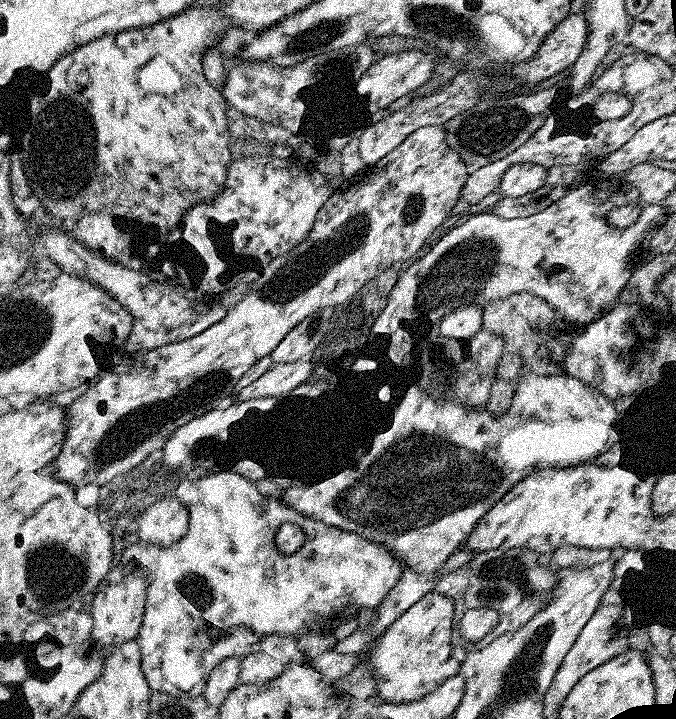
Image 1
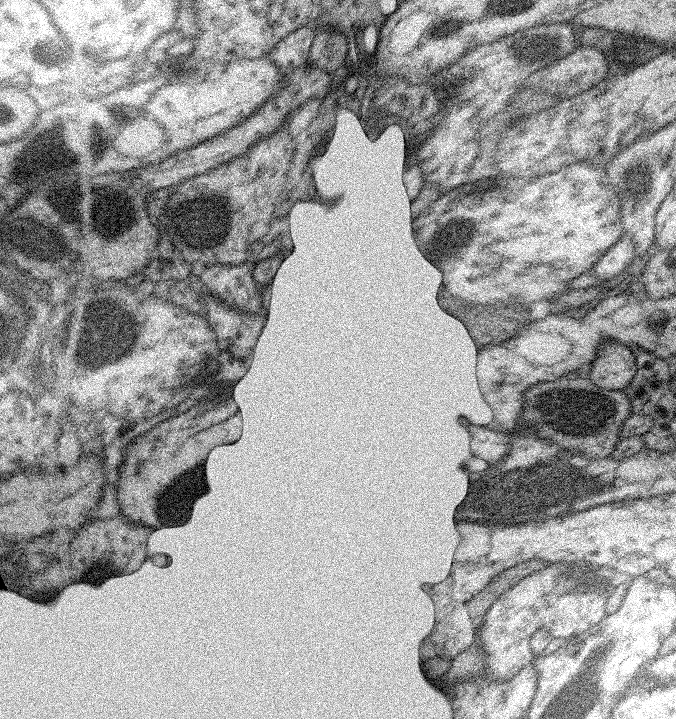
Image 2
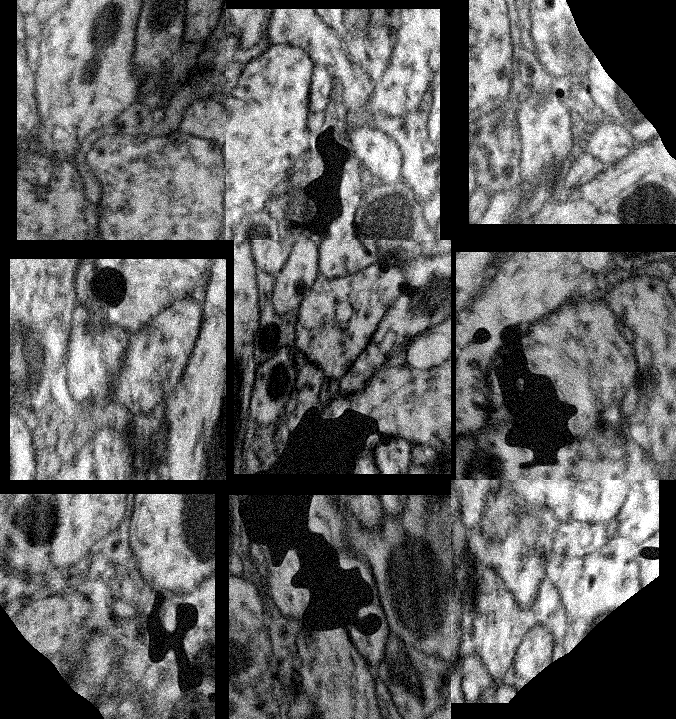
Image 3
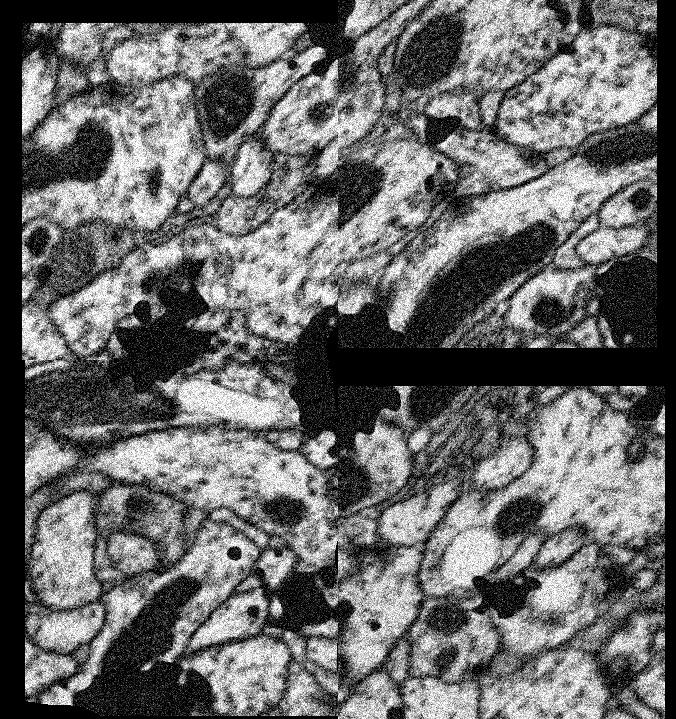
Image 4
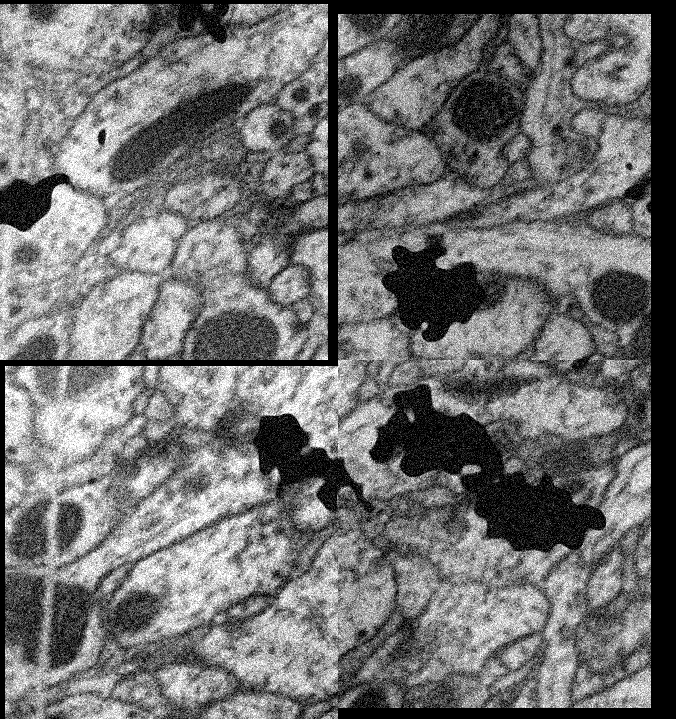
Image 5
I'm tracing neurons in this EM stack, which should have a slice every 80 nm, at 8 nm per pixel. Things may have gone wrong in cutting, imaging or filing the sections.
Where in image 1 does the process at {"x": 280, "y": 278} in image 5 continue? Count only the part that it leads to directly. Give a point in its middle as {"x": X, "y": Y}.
{"x": 263, "y": 668}

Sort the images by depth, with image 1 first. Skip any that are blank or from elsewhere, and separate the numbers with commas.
1, 4, 2, 3, 5

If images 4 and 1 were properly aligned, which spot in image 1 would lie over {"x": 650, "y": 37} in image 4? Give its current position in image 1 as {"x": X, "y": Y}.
{"x": 298, "y": 156}

